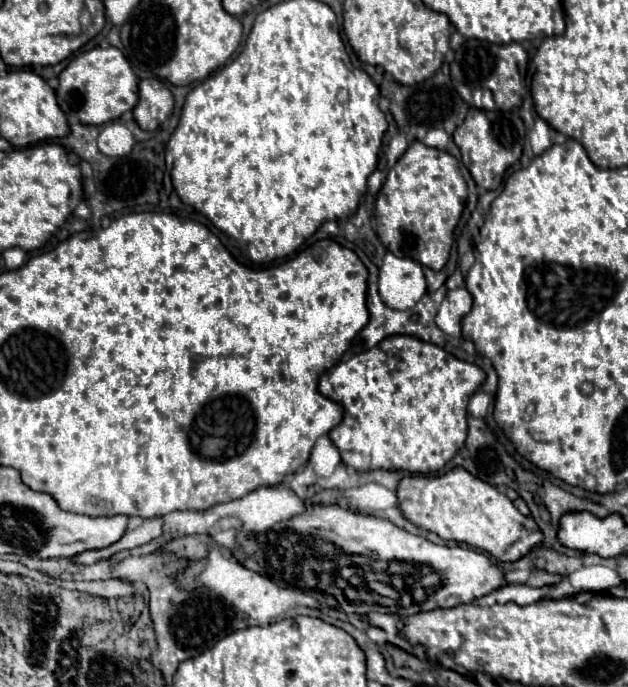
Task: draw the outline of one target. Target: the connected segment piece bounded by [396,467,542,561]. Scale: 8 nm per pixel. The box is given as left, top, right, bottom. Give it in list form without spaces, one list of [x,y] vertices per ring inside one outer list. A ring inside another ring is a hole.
[[[456,467],[436,477],[402,477],[396,487],[396,497],[402,515],[416,527],[432,531],[444,541],[458,541],[484,549],[500,561],[516,561],[528,555],[534,545],[542,543],[542,531],[532,517],[522,515],[504,493],[494,485],[480,481],[464,467]]]

